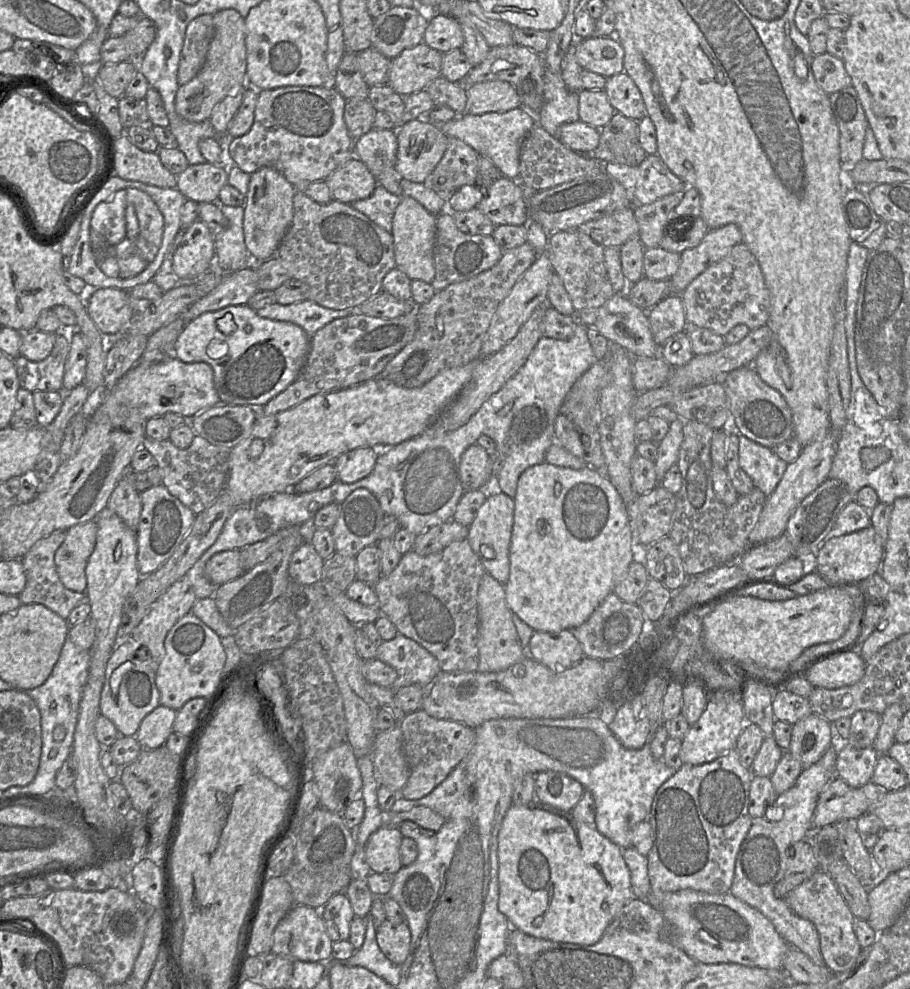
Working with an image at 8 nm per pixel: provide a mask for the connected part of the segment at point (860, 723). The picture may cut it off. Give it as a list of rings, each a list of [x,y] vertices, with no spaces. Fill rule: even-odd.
[[[860,710],[850,718],[850,732],[844,743],[858,749],[873,746],[880,728],[881,715],[873,711]]]

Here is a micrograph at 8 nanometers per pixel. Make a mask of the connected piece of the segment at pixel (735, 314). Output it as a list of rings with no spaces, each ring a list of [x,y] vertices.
[[[737,244],[721,261],[708,267],[697,276],[680,294],[684,305],[687,325],[697,326],[725,336],[736,325],[744,324],[750,330],[763,326],[768,321],[771,310],[771,298],[757,259],[743,244]]]

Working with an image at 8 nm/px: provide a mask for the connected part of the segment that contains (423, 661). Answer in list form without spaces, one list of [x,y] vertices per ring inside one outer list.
[[[400,633],[389,641],[381,642],[377,648],[376,658],[396,670],[398,677],[391,687],[394,692],[413,684],[425,686],[442,671],[438,660],[429,651]]]

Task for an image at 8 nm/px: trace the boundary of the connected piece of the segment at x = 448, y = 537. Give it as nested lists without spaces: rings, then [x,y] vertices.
[[[451,519],[418,534],[412,550],[426,556],[442,551],[454,541],[465,540],[467,536],[468,527]]]

